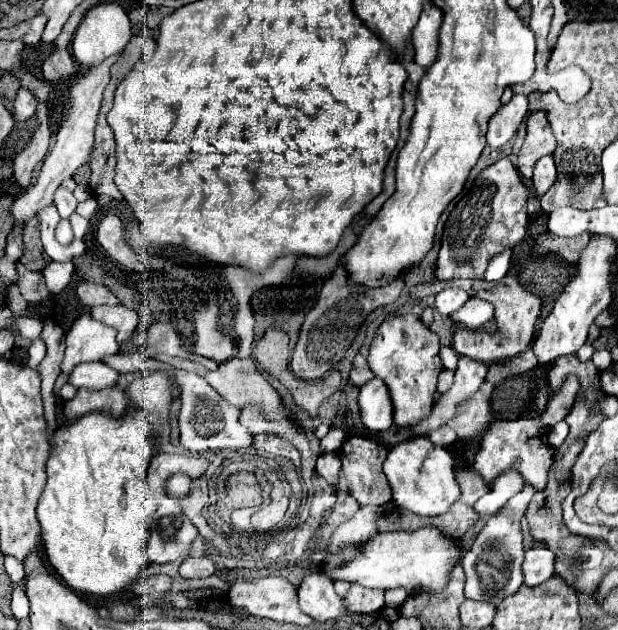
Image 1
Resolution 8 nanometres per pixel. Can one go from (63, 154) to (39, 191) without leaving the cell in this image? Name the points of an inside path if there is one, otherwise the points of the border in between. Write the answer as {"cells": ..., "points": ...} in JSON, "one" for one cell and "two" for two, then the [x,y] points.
{"cells":"one","points":[[57,168]]}

